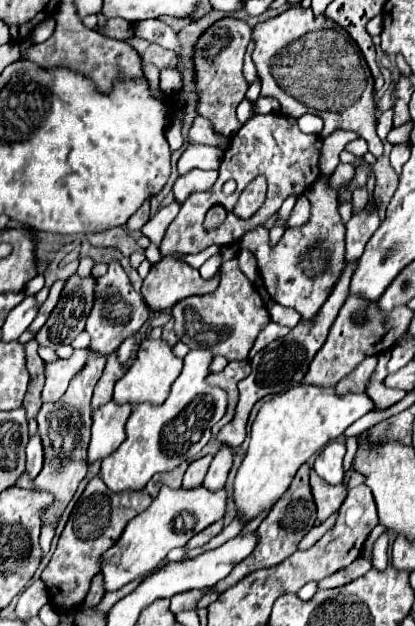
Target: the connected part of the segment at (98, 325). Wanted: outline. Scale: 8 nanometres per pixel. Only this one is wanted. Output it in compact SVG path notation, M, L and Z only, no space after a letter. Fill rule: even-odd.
M112 260L108 264L108 272L98 278L98 288L96 288L96 302L94 308L88 316L86 330L92 336L90 348L94 348L98 354L114 352L114 348L120 346L120 342L130 336L130 332L138 332L142 324L148 320L148 308L142 300L142 296L132 288L122 264L118 260Z

